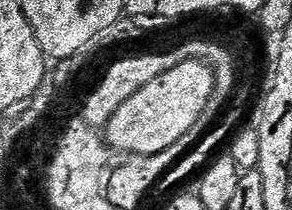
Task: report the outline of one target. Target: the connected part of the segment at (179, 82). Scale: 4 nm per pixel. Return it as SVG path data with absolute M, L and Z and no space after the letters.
M184 62L171 68L171 72L163 72L157 80L151 80L147 88L139 88L139 92L135 92L135 96L131 96L115 116L111 116L109 125L103 130L108 145L122 150L125 156L163 152L186 136L199 120L212 84L213 72L203 62Z

